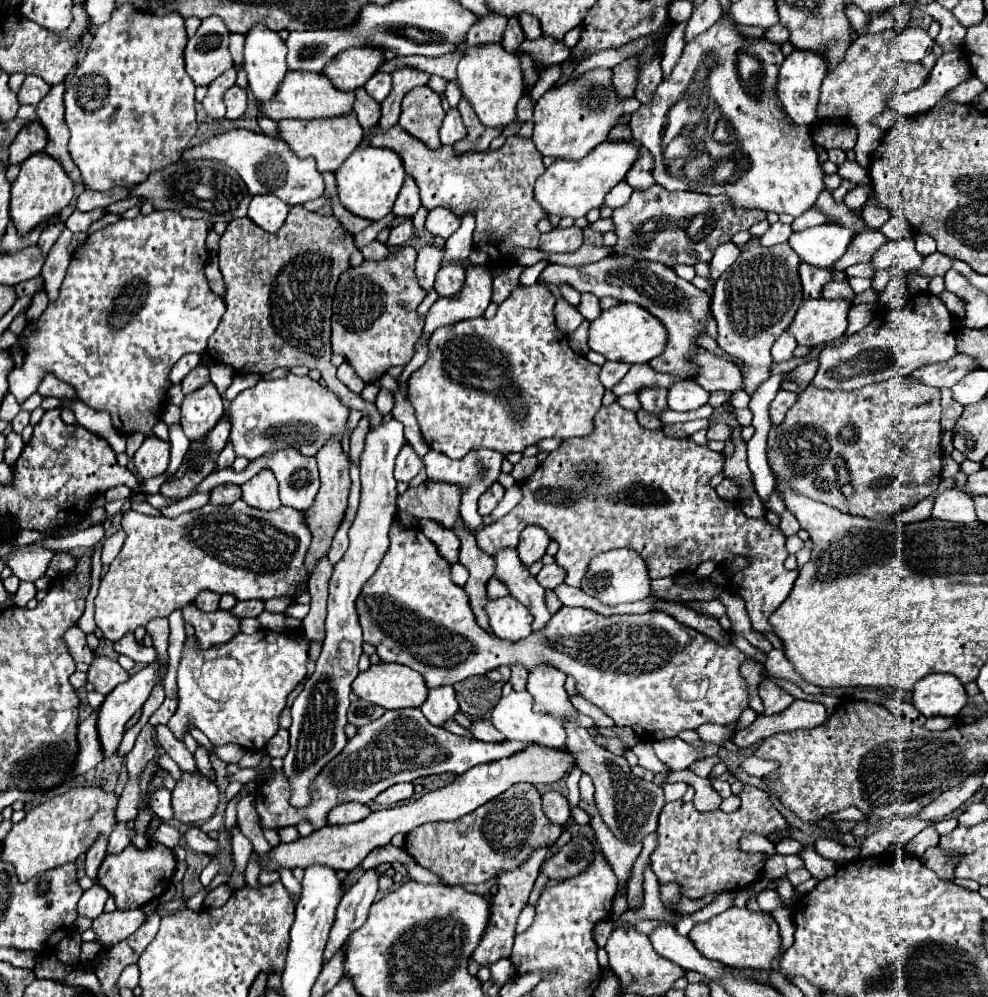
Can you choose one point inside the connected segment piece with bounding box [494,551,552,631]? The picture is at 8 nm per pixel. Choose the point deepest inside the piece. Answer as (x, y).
(522, 585)

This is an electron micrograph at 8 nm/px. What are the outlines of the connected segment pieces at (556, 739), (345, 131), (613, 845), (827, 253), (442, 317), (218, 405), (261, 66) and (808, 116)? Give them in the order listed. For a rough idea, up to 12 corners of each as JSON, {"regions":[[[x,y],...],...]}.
{"regions":[[[512,691],[492,711],[506,739],[562,747],[562,721]],[[350,119],[280,121],[278,137],[320,173],[336,171],[362,141]],[[580,799],[602,853],[618,877],[618,895],[626,895],[642,843],[622,843],[602,823],[594,803]],[[818,225],[792,233],[790,247],[818,269],[832,269],[856,231]],[[466,269],[462,291],[438,299],[415,350],[438,327],[482,317],[492,295],[490,269]],[[212,383],[184,397],[180,425],[190,441],[222,417]],[[266,27],[246,35],[244,71],[258,101],[288,73],[286,43]],[[794,49],[778,97],[794,125],[816,121],[826,63]]]}

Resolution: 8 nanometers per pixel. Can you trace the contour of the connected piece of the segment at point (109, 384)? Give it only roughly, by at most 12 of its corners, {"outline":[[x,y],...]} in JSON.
{"outline":[[178,211],[76,249],[8,373],[152,435],[224,315]]}

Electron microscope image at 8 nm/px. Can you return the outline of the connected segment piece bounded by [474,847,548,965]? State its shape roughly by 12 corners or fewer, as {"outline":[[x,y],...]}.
{"outline":[[548,849],[496,875],[490,923],[474,959],[510,957],[514,927]]}

